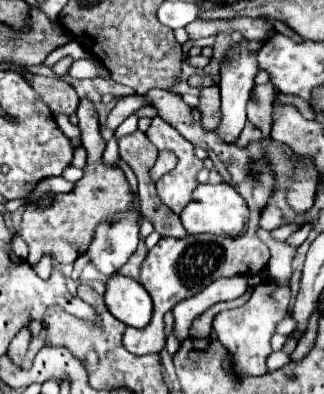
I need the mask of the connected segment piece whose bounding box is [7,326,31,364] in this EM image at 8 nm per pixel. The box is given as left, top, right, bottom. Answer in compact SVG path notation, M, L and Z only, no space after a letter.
M23 326L23 330L19 330L17 336L13 338L13 342L11 342L11 346L9 346L9 352L7 352L7 354L13 358L15 364L21 364L21 360L25 358L29 340L31 340L31 330L29 330L27 326Z

